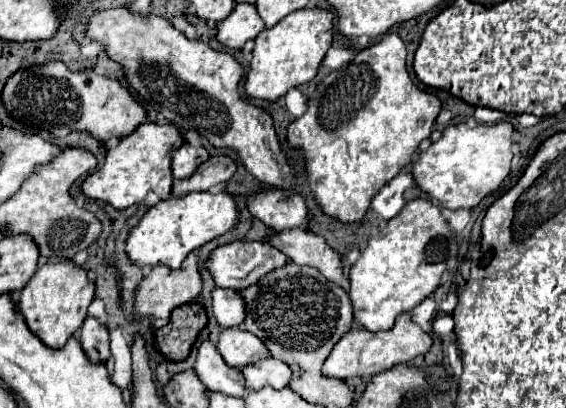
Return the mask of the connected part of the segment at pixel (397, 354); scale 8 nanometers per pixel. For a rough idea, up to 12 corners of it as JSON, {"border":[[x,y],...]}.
{"border":[[401,313],[389,331],[351,329],[325,361],[337,379],[373,377],[427,355],[431,335]]}

